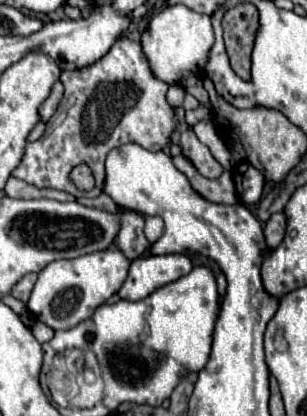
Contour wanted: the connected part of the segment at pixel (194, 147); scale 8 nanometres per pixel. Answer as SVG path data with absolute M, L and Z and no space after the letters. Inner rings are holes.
M191 128L181 132L181 150L183 150L183 156L189 158L193 162L193 166L199 170L199 174L203 174L205 178L221 176L223 166L211 156L209 148L203 142L199 142L199 138L195 136L195 132Z

